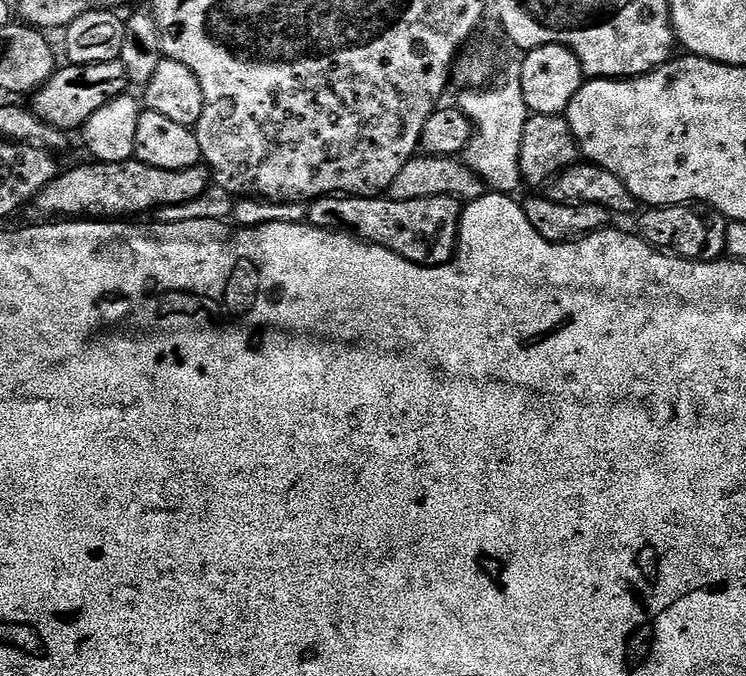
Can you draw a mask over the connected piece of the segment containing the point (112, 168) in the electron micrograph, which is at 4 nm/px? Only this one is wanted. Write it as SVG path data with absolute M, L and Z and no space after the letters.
M135 158L126 162L87 162L88 164L80 164L77 168L72 168L69 172L61 171L57 176L36 195L34 207L41 212L44 218L140 218L143 212L152 212L155 208L176 208L179 204L192 204L195 200L200 200L207 194L208 188L212 184L212 174L208 171L203 163L195 164L184 170L158 170L158 166L146 166L146 162Z

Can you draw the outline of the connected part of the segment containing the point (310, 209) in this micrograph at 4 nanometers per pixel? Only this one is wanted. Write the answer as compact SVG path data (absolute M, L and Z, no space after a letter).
M320 196L306 208L307 223L322 230L347 232L367 244L377 244L424 268L447 264L460 233L461 201L455 196L427 196L393 200L378 196Z

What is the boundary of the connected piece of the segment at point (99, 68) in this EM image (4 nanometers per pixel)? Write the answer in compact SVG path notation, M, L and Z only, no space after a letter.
M120 60L98 62L97 64L69 64L57 67L54 75L35 92L31 93L30 111L39 120L46 122L52 128L58 128L65 134L83 129L90 114L102 110L106 102L125 95L129 91L126 66Z

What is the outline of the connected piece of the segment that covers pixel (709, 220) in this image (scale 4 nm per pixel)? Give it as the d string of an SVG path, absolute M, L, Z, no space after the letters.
M699 202L667 204L661 208L648 206L643 211L639 213L641 216L638 234L652 247L659 248L660 251L674 256L681 256L684 260L719 260L725 255L726 230L730 222L721 212L714 210L710 205Z

